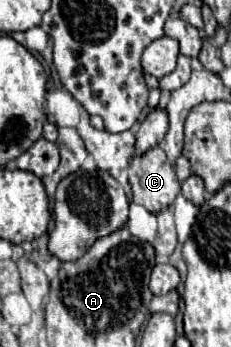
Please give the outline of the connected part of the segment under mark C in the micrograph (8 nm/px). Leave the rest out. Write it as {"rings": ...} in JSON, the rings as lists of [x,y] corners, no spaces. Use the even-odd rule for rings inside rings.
{"rings":[[[159,146],[131,158],[129,184],[133,188],[133,200],[149,212],[165,210],[181,190],[175,168]]]}

